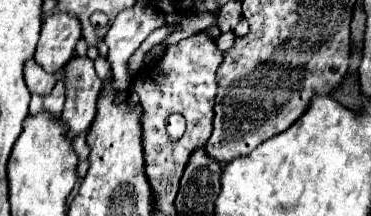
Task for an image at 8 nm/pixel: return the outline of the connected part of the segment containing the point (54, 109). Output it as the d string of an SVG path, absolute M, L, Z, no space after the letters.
M57 80L55 88L51 90L51 94L47 94L47 96L33 96L33 100L31 100L31 114L49 112L51 116L61 116L63 104L65 104L65 88L63 88L63 82Z

